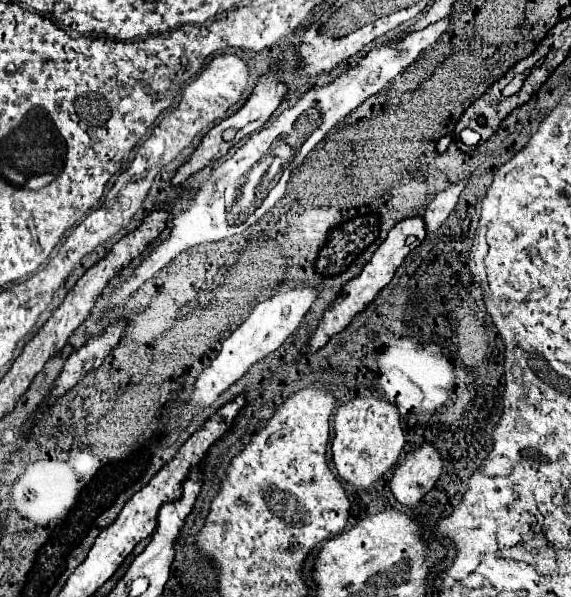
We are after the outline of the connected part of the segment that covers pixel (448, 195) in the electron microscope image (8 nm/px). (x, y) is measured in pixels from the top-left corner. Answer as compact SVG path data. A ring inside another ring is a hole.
M465 175L461 181L449 185L445 191L437 193L435 199L427 205L427 213L423 215L423 219L425 219L425 227L429 233L437 231L439 225L449 217L449 213L453 211L453 207L457 203L463 187L467 185L467 181L469 181L469 175Z

